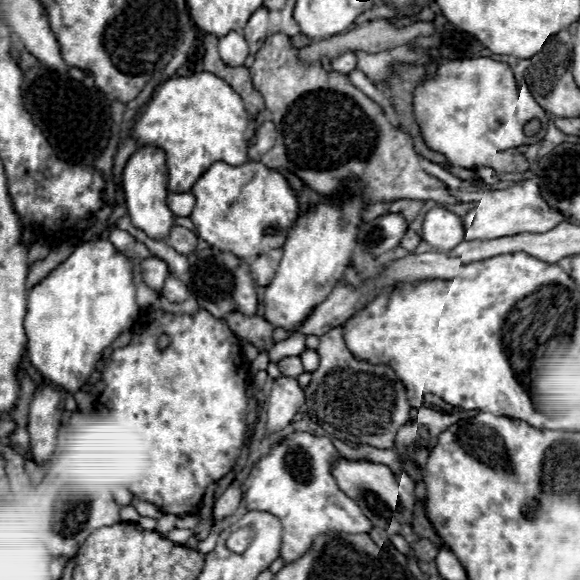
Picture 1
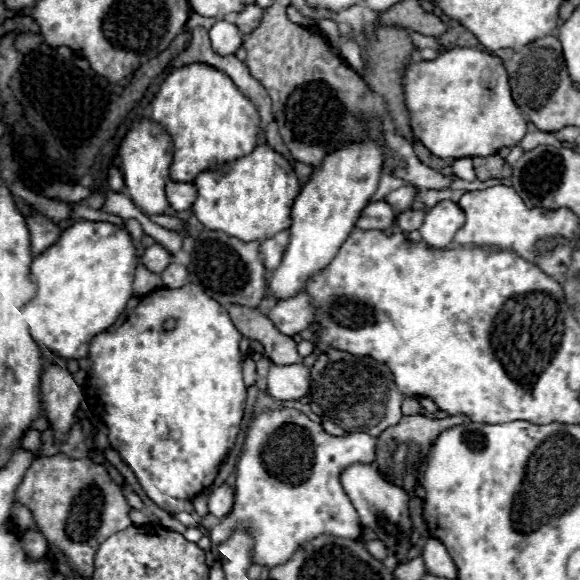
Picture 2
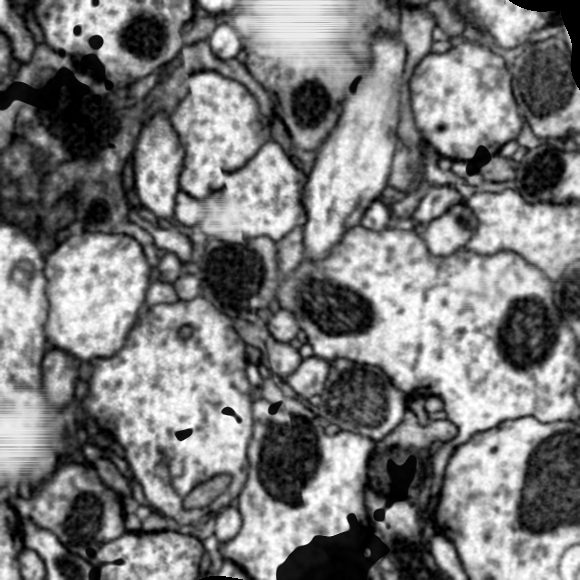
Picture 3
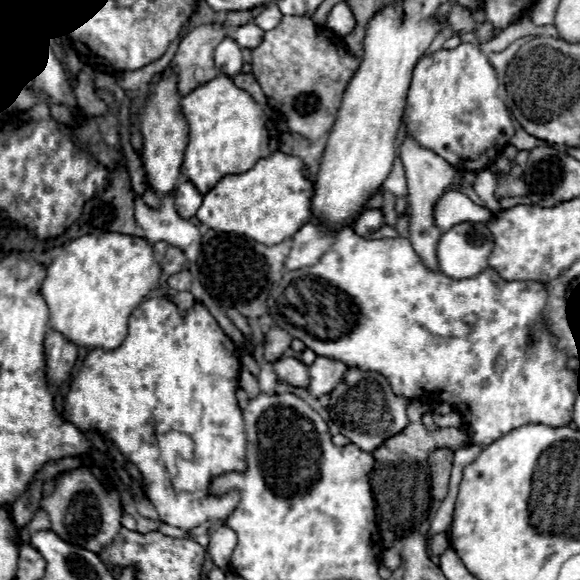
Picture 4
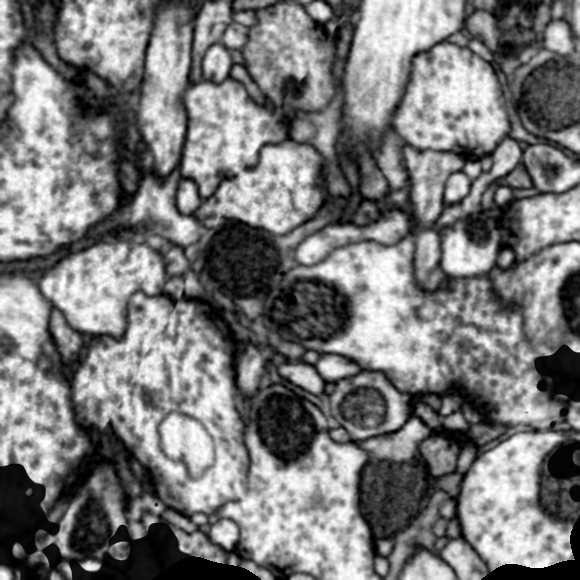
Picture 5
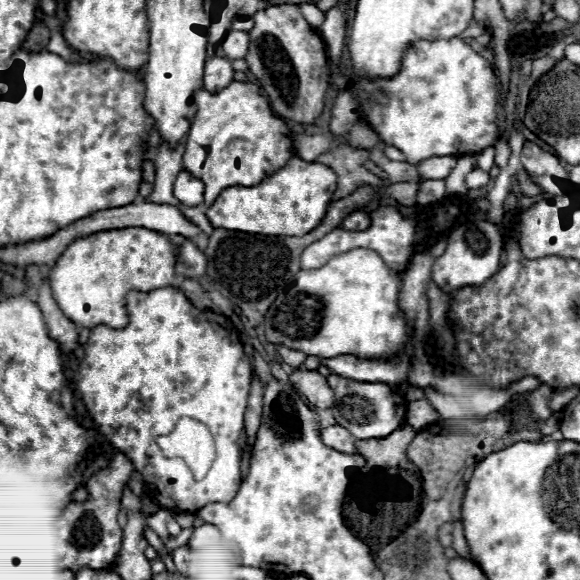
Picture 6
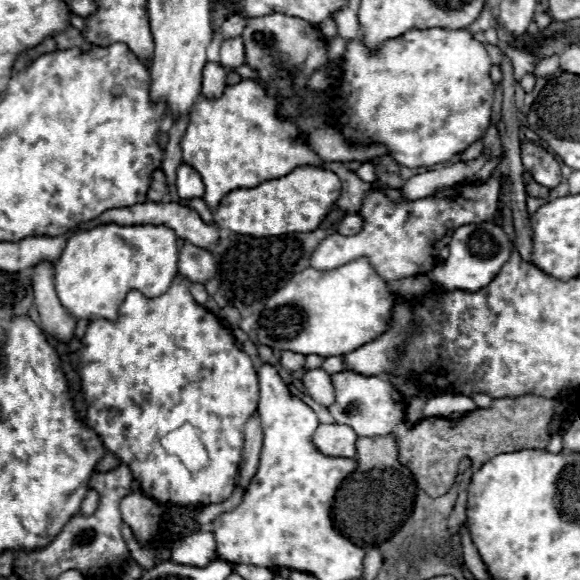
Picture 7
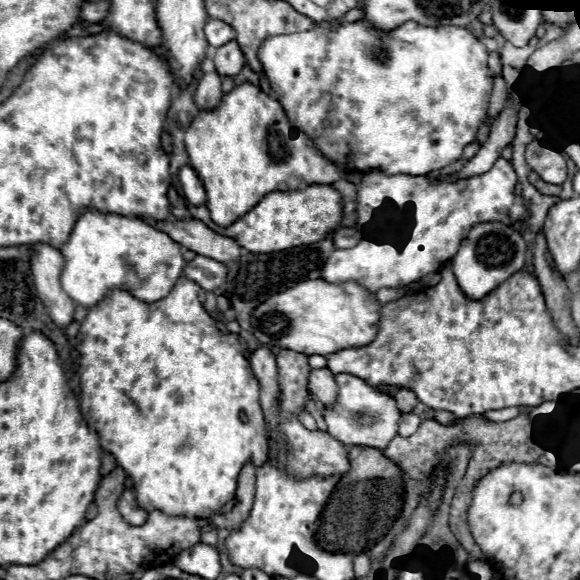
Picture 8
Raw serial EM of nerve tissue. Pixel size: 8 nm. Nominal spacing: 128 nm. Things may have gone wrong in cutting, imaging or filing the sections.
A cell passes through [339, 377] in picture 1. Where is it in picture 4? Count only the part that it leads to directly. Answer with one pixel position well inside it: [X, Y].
[364, 407]

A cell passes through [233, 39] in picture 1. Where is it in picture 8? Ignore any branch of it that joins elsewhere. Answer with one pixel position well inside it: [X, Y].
[208, 94]

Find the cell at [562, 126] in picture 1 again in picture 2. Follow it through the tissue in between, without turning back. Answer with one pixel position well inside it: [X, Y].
[573, 135]

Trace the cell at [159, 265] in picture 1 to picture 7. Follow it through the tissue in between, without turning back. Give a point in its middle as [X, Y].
[199, 265]

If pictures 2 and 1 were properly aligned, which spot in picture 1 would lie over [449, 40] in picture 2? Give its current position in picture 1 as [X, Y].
[454, 48]

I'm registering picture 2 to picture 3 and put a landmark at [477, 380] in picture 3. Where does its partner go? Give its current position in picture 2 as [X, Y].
[473, 380]

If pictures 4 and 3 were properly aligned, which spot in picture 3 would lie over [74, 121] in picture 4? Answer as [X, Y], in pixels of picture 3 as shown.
[69, 128]

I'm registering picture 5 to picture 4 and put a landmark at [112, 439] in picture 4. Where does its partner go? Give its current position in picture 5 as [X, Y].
[119, 431]

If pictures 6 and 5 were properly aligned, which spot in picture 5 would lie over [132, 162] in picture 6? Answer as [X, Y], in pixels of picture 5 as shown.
[131, 171]

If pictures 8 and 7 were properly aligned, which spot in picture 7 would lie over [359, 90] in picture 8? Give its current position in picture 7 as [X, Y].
[362, 88]

